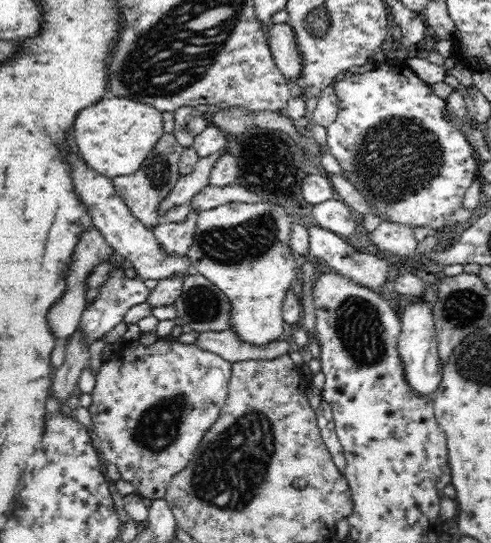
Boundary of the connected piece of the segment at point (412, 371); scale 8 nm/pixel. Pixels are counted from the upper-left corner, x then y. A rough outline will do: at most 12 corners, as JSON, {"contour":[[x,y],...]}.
{"contour":[[406,305],[397,350],[418,396],[443,377],[433,310]]}

